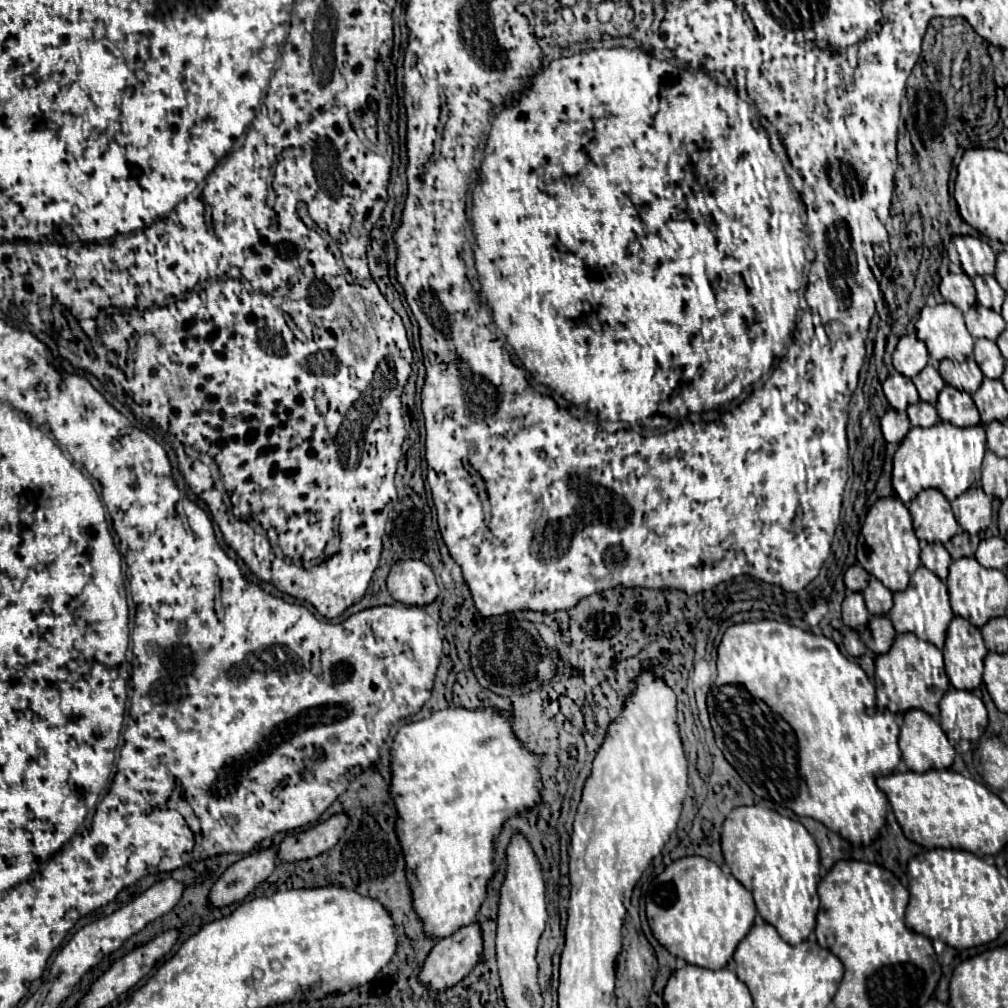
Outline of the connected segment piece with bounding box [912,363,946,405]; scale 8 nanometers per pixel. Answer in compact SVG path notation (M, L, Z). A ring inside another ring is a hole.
M932 363L926 365L912 381L914 381L914 385L916 385L918 393L920 393L920 399L926 401L926 403L932 403L932 405L936 403L940 391L942 391L944 385L946 385L946 383L942 381L938 369L936 369Z

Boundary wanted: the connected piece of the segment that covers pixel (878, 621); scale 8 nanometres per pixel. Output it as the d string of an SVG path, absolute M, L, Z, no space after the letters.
M872 617L868 623L868 631L870 631L870 641L868 647L874 651L874 655L884 655L890 651L896 631L890 623L888 617Z

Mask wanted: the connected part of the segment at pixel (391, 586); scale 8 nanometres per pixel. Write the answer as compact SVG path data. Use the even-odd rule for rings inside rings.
M420 559L396 561L386 583L390 595L404 605L424 607L430 605L440 593L432 569Z

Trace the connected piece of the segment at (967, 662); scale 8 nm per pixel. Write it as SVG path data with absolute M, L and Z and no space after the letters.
M954 617L944 645L944 663L946 675L956 689L974 691L980 687L986 653L980 629L962 617Z

